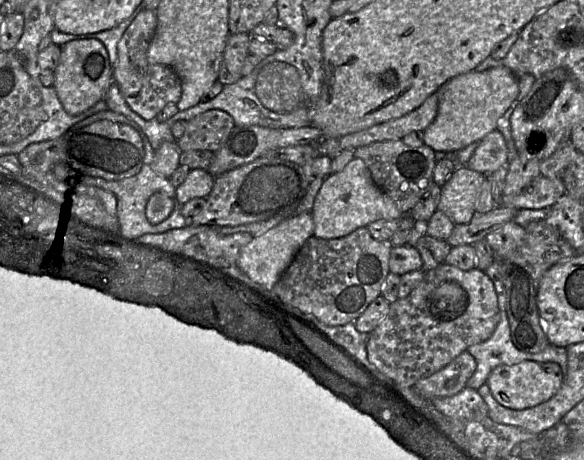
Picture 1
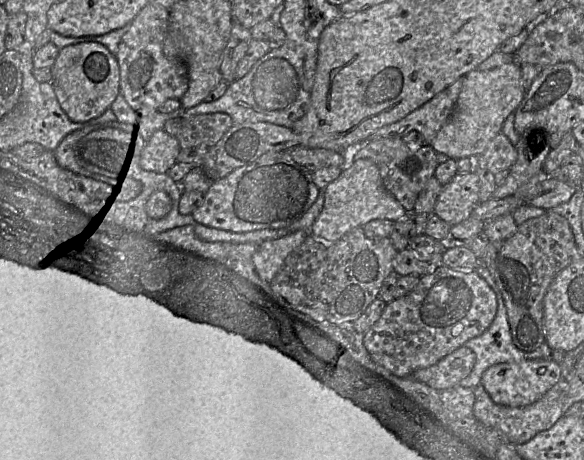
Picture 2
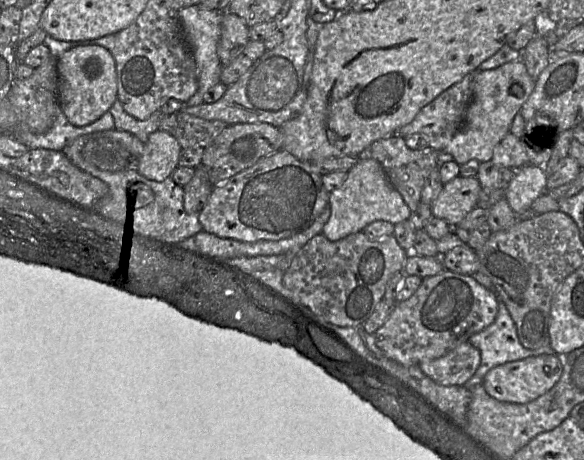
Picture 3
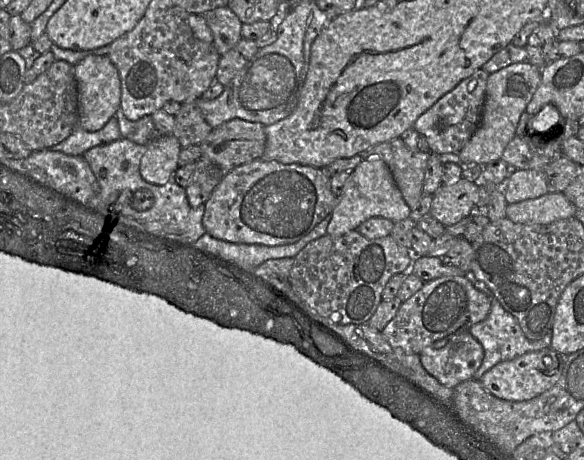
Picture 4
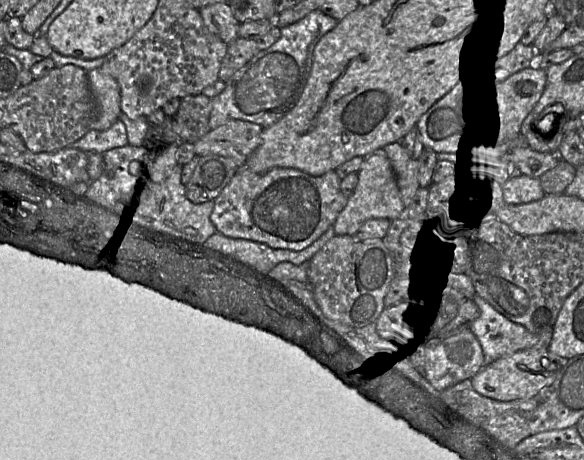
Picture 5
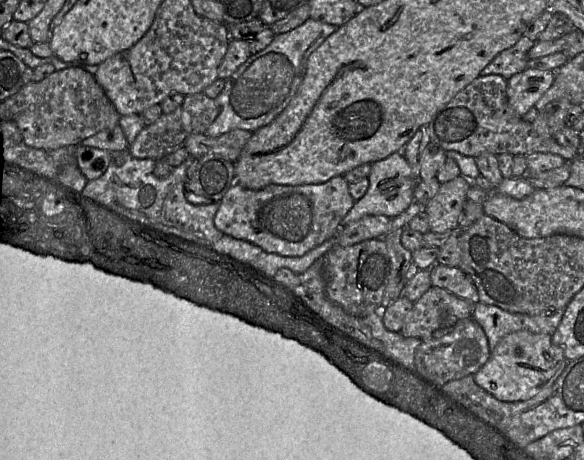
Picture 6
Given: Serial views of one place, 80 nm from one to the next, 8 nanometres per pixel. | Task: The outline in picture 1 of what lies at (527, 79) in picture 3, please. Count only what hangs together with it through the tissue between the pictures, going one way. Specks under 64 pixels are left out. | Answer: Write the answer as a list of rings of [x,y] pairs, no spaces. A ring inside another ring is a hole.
[[[505,66],[482,72],[470,71],[450,79],[435,93],[438,96],[438,112],[424,130],[424,144],[435,152],[454,154],[472,143],[479,143],[496,130],[498,119],[518,98],[518,77]]]

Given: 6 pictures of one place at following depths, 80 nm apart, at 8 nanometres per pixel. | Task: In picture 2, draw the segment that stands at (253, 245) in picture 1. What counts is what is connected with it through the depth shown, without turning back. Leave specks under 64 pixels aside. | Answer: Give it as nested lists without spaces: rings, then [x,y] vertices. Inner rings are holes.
[[[297,230],[284,237],[258,244],[253,263],[259,277],[269,283],[282,269],[287,257],[301,246],[310,234],[304,230]]]

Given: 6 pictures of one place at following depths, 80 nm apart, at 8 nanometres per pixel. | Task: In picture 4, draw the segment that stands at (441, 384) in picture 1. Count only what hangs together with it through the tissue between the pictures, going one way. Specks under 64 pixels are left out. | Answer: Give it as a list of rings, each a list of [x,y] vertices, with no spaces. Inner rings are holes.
[[[466,330],[451,335],[443,348],[424,350],[419,355],[422,366],[429,374],[441,384],[454,388],[473,377],[483,362],[484,348]]]

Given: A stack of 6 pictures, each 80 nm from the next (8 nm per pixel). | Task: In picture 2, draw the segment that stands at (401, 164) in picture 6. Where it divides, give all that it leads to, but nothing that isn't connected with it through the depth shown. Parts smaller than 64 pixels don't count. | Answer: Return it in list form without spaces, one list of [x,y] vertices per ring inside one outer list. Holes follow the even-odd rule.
[[[356,159],[342,167],[339,177],[323,190],[324,205],[311,228],[311,234],[329,241],[342,238],[357,227],[375,219],[394,222],[407,216],[408,212],[383,186],[377,165],[370,159]]]

